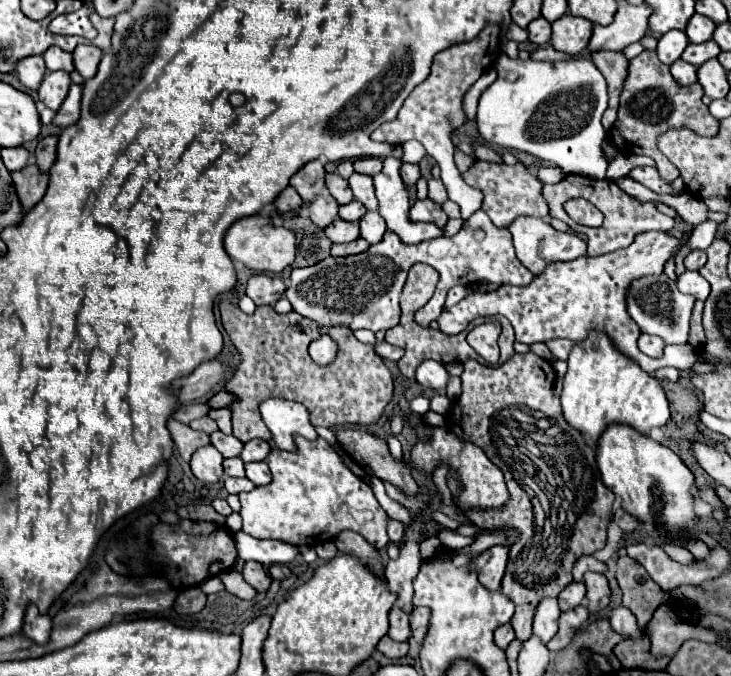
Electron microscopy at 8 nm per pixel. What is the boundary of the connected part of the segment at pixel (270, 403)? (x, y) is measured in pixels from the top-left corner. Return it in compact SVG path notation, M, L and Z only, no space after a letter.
M268 398L260 404L260 414L272 432L272 440L278 448L294 452L294 436L304 436L306 440L316 440L318 434L310 422L306 406L300 402L290 402L282 398Z

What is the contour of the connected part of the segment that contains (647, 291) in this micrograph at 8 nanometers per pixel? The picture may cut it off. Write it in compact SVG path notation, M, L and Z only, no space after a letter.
M666 274L646 276L646 278L632 282L626 302L628 302L628 314L634 318L634 322L640 326L642 332L656 334L666 344L688 342L688 322L690 322L694 298L690 298L688 294L682 294L676 288L676 282L672 282Z

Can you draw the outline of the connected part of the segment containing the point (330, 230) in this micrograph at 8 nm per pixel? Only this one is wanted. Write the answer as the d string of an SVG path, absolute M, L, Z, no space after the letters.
M334 220L326 230L326 236L334 242L334 244L342 244L342 242L352 242L360 236L358 232L358 224L356 222L344 222L344 220Z

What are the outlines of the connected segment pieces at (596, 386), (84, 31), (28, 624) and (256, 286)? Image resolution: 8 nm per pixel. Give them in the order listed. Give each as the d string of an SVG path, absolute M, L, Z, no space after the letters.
M592 332L588 340L578 342L570 352L560 404L564 420L592 446L596 446L598 438L612 424L626 424L640 434L648 434L652 428L664 426L670 418L668 400L660 382L636 362L622 356L602 332Z
M84 2L80 10L64 16L56 16L48 28L54 34L74 34L74 36L84 36L92 40L96 38L96 28L90 22L90 14L94 14L92 2Z
M28 606L22 634L26 634L36 644L46 644L50 640L52 632L52 620L48 616L42 616L36 606Z
M266 274L252 276L246 286L246 294L254 300L256 306L272 306L274 302L280 300L284 290L286 290L286 286L284 286L282 278L266 276Z

